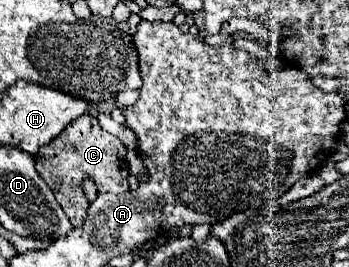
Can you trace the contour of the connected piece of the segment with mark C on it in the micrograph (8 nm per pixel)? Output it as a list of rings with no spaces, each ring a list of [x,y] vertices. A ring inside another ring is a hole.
[[[79,116],[73,120],[57,138],[39,148],[35,156],[35,168],[39,176],[51,186],[61,208],[69,216],[73,228],[81,228],[87,218],[87,194],[83,192],[83,180],[91,178],[97,186],[97,192],[123,194],[129,192],[129,164],[127,148],[123,142],[101,128],[95,116]]]

